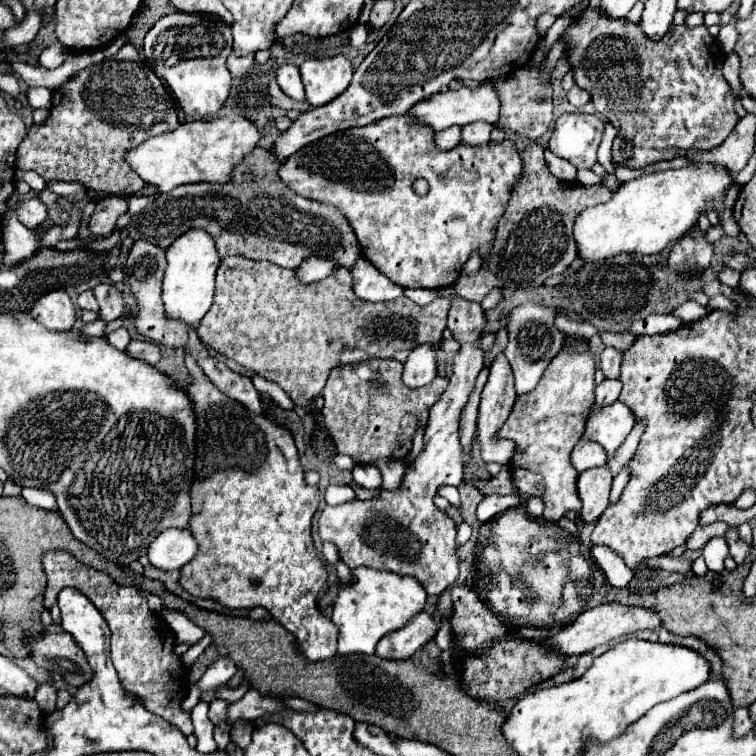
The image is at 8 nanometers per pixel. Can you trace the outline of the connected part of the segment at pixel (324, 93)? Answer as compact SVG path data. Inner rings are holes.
M344 55L328 59L306 59L300 65L306 101L312 107L322 107L344 93L352 81L352 65Z

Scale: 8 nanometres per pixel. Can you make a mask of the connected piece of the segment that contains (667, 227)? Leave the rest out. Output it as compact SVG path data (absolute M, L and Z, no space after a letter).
M692 161L682 169L668 169L650 173L620 185L608 203L584 209L574 225L574 237L578 241L578 253L584 261L600 261L618 253L642 253L652 255L664 251L670 243L680 241L698 223L698 215L712 207L718 213L720 225L726 235L738 237L740 229L732 213L724 207L726 189L732 185L732 177L724 165Z

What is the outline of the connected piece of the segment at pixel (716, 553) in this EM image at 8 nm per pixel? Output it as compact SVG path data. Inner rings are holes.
M714 537L714 539L710 539L710 541L706 543L702 555L704 555L704 561L706 561L708 569L714 571L714 573L720 573L720 571L725 568L724 561L729 555L726 539L724 539L724 537Z

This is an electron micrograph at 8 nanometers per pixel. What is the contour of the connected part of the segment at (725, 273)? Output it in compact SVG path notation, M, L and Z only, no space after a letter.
M722 267L722 271L718 273L718 281L720 283L726 283L730 287L736 287L738 281L740 281L740 271L730 269L730 267Z

